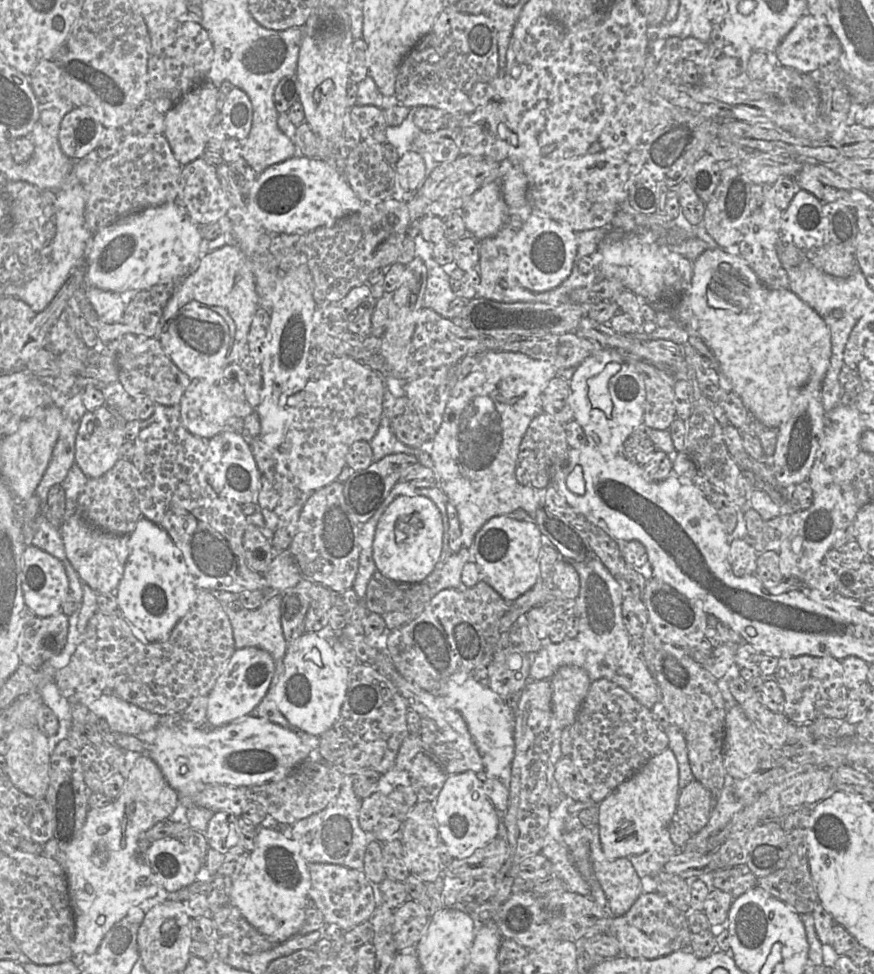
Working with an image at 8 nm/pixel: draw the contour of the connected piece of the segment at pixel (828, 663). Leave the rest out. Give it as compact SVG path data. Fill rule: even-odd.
M802 655L778 658L774 680L785 697L783 713L796 725L808 725L818 718L845 720L848 711L848 688L844 683L841 660Z

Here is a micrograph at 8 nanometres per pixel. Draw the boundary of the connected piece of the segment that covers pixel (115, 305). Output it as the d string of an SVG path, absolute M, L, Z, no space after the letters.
M84 284L84 289L90 304L102 322L112 324L122 321L127 304L125 295L86 284Z

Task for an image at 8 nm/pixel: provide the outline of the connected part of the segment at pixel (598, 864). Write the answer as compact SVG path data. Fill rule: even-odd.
M597 824L585 827L591 828L591 865L607 898L607 909L613 916L622 916L644 893L643 879L638 877L629 858L608 859L605 856Z

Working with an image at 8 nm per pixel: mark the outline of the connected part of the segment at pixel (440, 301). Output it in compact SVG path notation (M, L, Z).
M442 267L428 271L423 306L434 310L442 317L448 318L451 301L457 295L450 288L450 277Z

